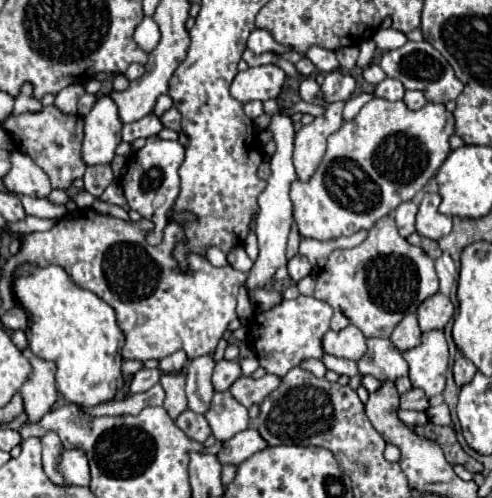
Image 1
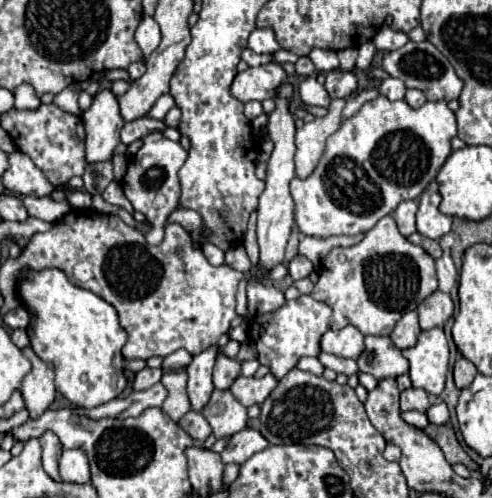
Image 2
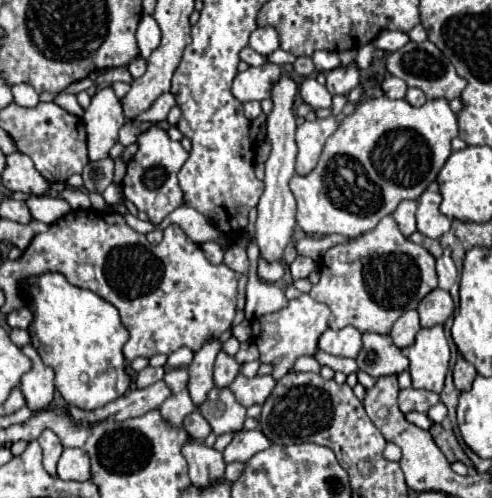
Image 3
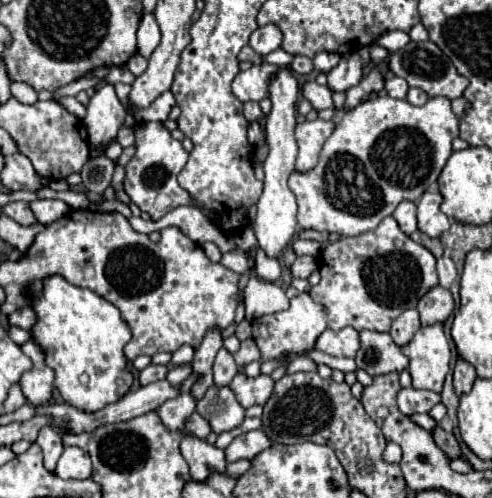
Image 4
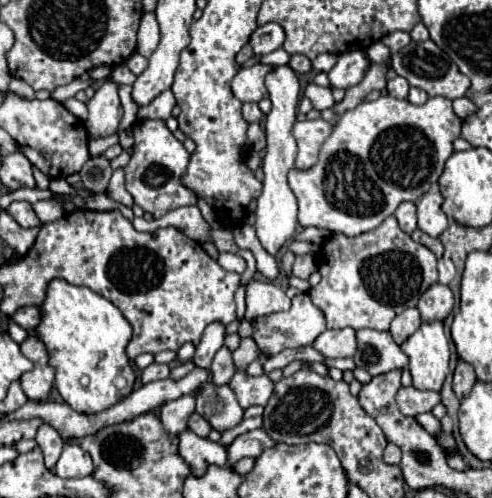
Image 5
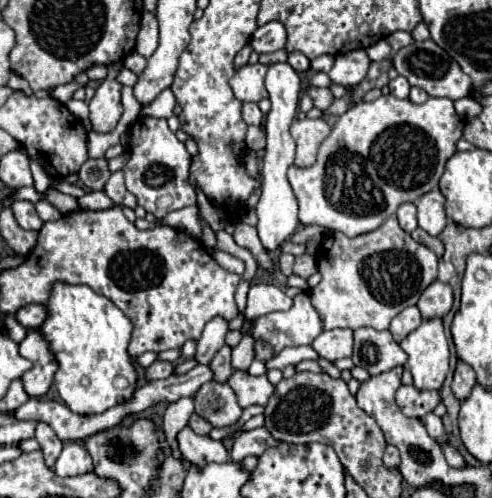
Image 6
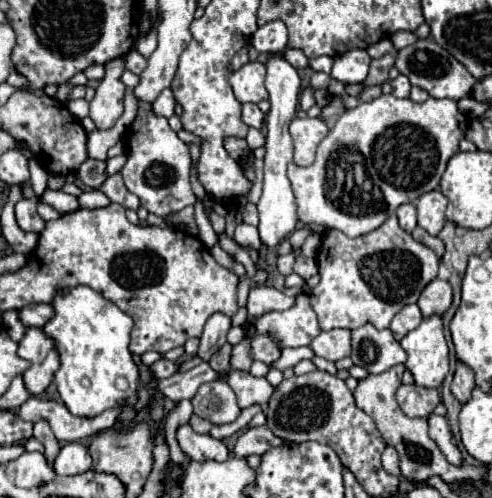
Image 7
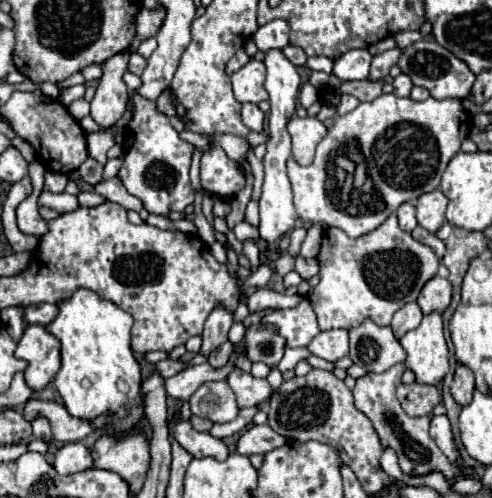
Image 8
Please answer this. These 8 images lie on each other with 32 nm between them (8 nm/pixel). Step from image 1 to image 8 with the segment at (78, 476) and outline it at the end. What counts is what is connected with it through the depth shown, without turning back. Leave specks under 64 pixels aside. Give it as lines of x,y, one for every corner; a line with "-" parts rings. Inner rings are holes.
70,442
64,444
62,448
56,450
54,454
54,468
58,474
76,474
92,466
92,456
90,450
80,444
80,442

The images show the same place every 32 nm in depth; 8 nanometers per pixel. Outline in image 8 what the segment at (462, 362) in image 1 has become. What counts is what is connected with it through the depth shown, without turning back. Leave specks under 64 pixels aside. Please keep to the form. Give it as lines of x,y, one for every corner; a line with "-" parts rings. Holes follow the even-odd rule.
458,364
456,372
454,372
454,380
452,380
450,392
452,392
454,400
460,406
468,406
472,402
472,394
474,394
474,374
472,374
470,368

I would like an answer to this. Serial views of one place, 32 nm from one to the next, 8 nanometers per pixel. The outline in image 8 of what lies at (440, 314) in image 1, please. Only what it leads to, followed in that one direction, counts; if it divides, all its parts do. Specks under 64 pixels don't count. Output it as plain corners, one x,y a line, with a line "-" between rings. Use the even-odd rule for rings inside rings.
434,276
424,284
424,288
418,296
418,306
422,308
424,314
444,312
450,304
450,296
452,296
452,286
450,286
448,278

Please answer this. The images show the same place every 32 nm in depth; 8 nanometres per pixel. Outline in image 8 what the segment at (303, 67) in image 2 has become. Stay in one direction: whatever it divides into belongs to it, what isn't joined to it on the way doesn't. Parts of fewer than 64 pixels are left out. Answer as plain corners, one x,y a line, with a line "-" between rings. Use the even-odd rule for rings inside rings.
288,44
282,52
286,54
286,58
288,58
294,66
304,66
304,62
306,62
306,54
304,54
304,50
302,50
300,46
292,46
292,44

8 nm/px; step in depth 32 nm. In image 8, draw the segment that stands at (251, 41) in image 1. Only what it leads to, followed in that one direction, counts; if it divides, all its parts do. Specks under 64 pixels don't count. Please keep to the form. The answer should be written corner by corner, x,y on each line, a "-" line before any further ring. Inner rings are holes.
278,18
260,26
254,34
254,40
256,40
258,50
266,52
268,48
284,48
288,44
288,36
290,36
288,22

